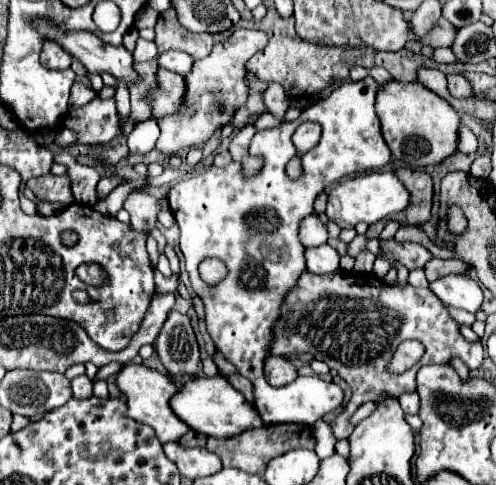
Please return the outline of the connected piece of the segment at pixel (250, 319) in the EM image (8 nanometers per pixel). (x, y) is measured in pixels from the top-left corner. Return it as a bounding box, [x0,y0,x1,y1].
[167,77,391,425]

